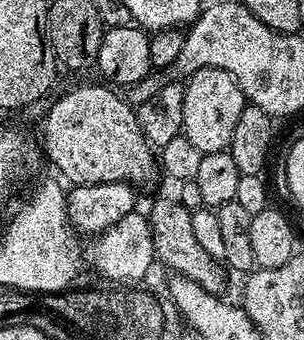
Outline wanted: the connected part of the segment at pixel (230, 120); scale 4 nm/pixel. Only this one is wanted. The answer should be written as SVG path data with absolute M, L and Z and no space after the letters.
M202 67L191 74L184 82L182 91L184 108L182 109L182 133L203 154L229 151L232 131L240 112L244 112L248 101L236 80L220 68Z

